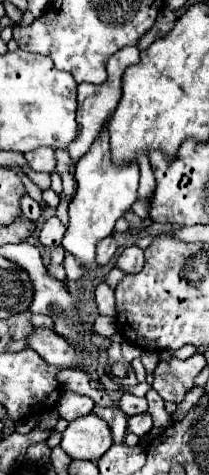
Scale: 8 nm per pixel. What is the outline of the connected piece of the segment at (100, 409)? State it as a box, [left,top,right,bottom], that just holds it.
[93,406,127,442]

